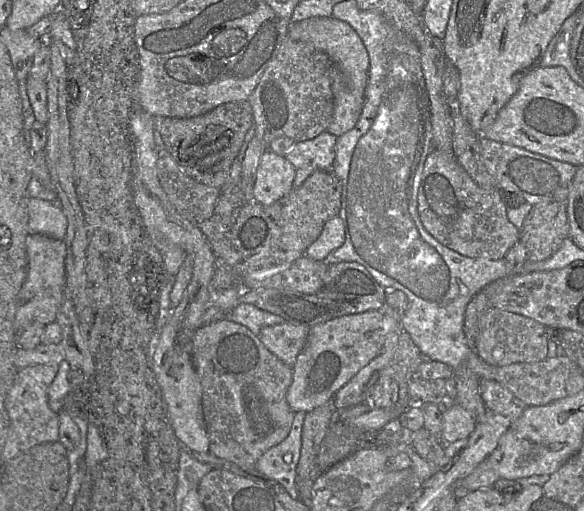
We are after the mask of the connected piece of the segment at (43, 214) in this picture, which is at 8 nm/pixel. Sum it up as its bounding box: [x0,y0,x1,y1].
[27,197,67,240]

